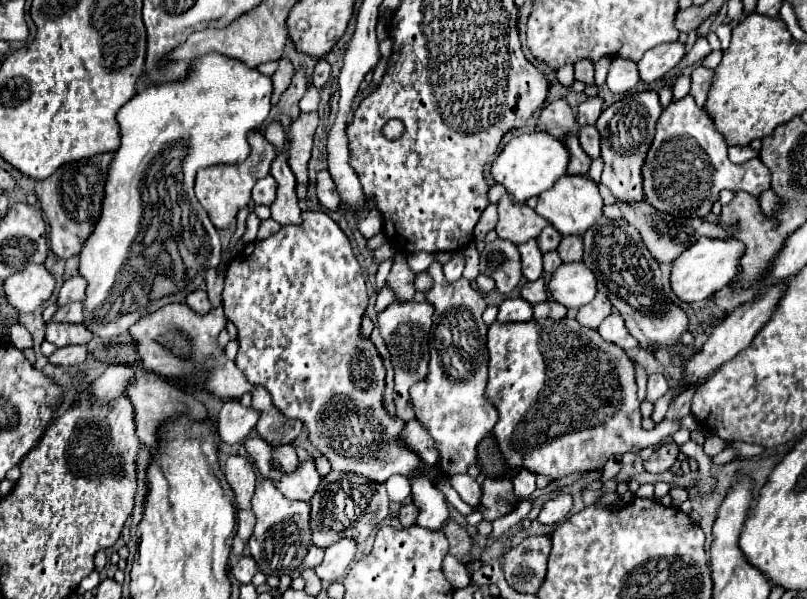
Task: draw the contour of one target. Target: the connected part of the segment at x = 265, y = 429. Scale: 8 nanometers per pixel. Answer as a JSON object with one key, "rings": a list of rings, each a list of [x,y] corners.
{"rings":[[[255,386],[253,394],[253,408],[259,410],[259,422],[257,422],[257,432],[263,440],[269,444],[291,444],[297,434],[301,432],[301,420],[291,420],[283,416],[273,400],[271,394],[263,386]]]}

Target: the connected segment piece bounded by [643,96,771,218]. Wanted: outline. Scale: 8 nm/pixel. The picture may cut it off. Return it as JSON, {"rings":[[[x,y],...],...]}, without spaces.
{"rings":[[[685,96],[669,104],[659,118],[657,134],[643,166],[643,184],[647,202],[653,208],[685,218],[705,218],[713,202],[719,200],[721,190],[743,190],[759,196],[769,190],[771,172],[767,172],[767,166],[759,158],[733,164],[727,158],[727,144],[723,136],[715,132],[711,118],[695,104],[693,96]]]}

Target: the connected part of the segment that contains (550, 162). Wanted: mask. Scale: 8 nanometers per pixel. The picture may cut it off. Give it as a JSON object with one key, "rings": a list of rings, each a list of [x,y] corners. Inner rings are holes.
{"rings":[[[531,132],[511,138],[503,152],[491,164],[491,176],[497,184],[501,184],[515,202],[525,202],[531,196],[539,196],[543,190],[551,188],[559,176],[567,172],[569,152],[565,144],[553,136],[543,132]]]}

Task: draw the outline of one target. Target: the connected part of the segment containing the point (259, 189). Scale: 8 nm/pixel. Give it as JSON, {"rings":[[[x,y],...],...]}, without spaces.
{"rings":[[[265,176],[261,178],[255,188],[253,188],[253,200],[255,204],[265,204],[271,206],[271,202],[275,200],[275,192],[277,192],[277,182],[273,176]]]}

